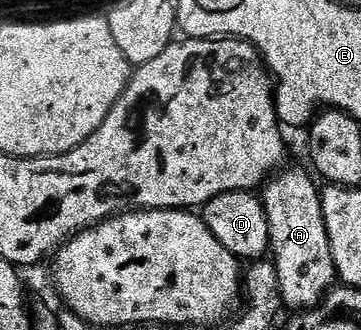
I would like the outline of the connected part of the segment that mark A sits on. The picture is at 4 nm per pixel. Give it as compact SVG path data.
M289 169L274 173L259 197L271 228L269 249L273 267L279 276L281 305L286 311L293 310L289 312L304 312L324 300L325 295L334 289L338 277L335 260L331 256L331 240L327 240L327 224L323 220L318 183L308 169Z

